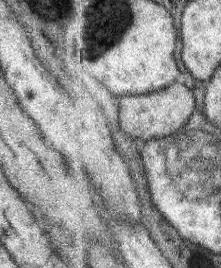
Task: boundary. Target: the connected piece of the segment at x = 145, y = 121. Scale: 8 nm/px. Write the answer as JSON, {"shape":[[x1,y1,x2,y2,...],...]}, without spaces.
{"shape":[[176,83,176,85,149,94,123,95,122,99,124,99,121,102,122,127,130,135,145,141,176,133,188,125,198,112,198,99,194,91,184,83]]}

